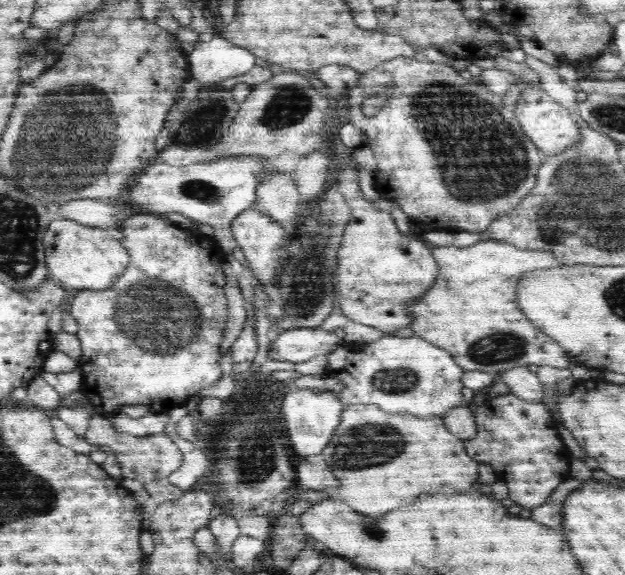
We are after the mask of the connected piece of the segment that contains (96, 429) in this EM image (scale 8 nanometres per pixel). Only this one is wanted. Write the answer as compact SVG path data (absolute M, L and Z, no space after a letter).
M95 413L89 421L88 430L84 435L85 441L95 448L105 448L113 451L122 469L122 478L135 481L149 482L169 477L183 465L182 451L178 445L165 433L150 436L136 436L129 432L119 432L112 427L107 413Z

